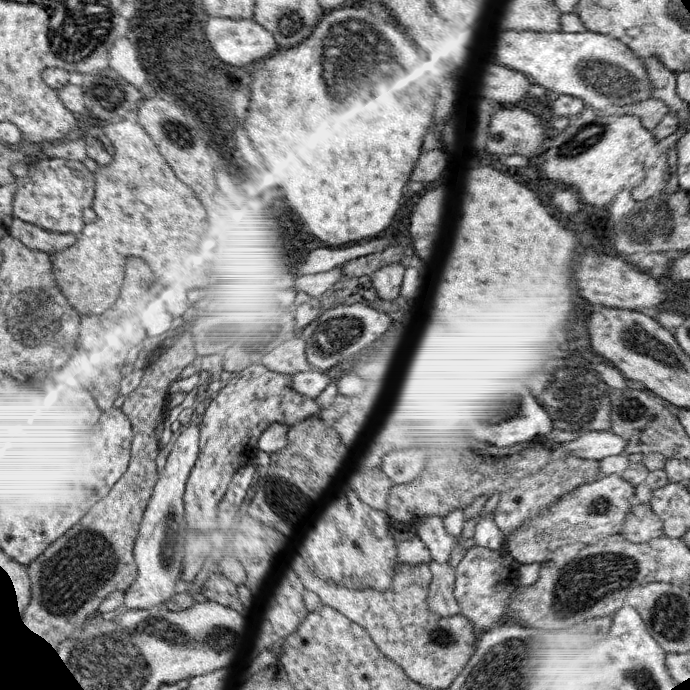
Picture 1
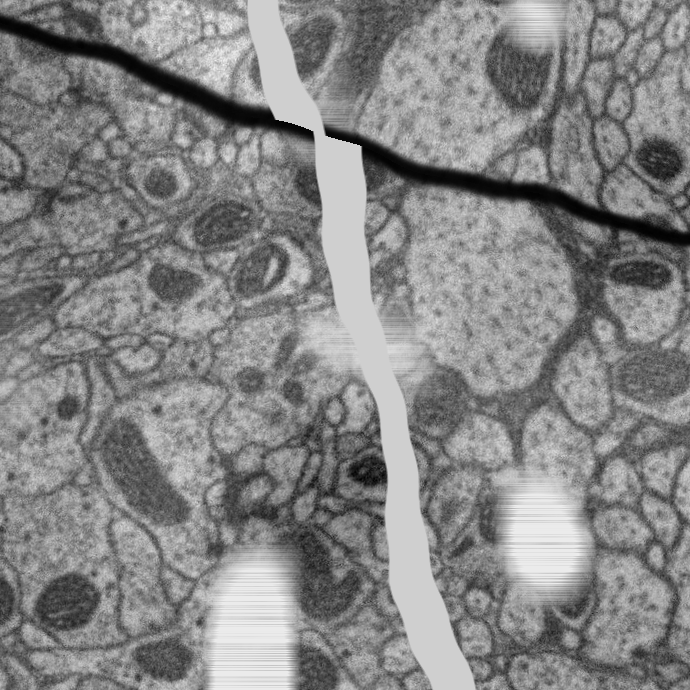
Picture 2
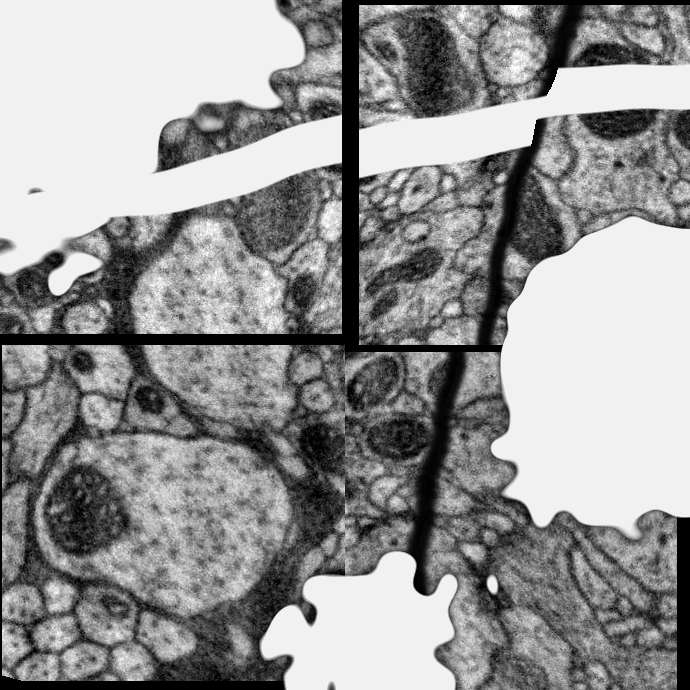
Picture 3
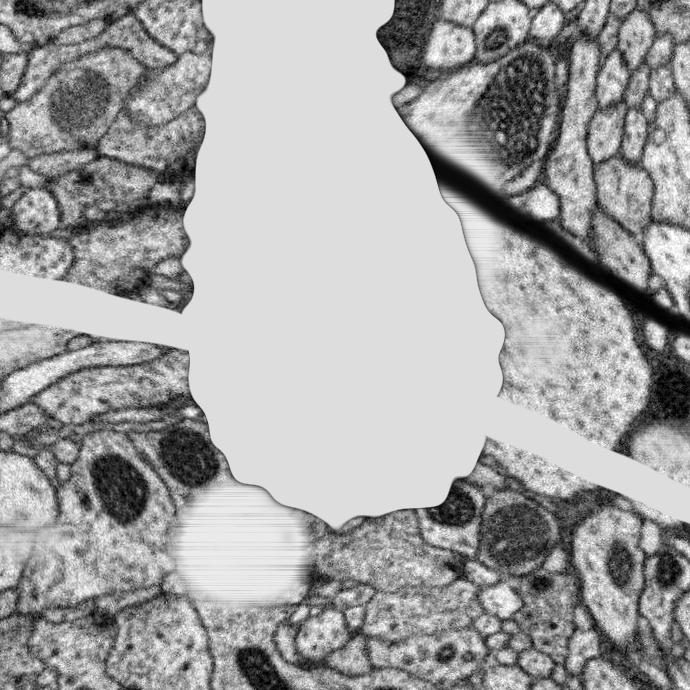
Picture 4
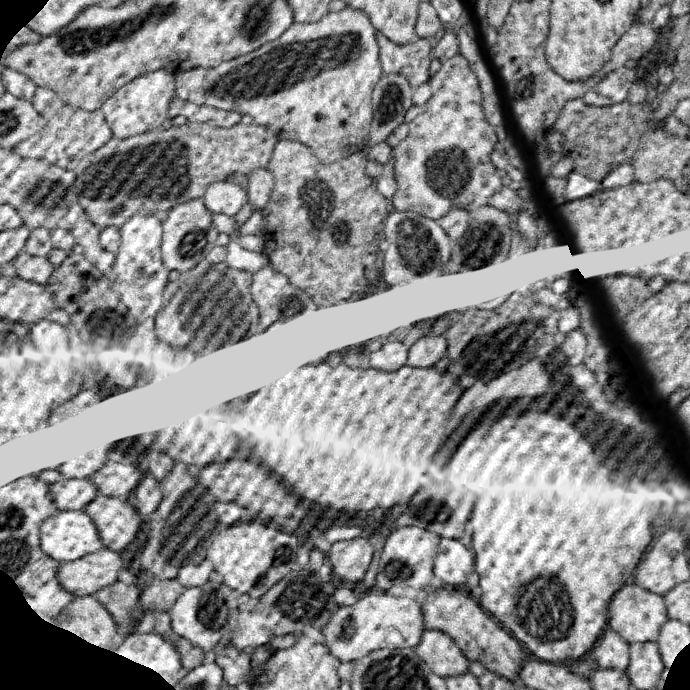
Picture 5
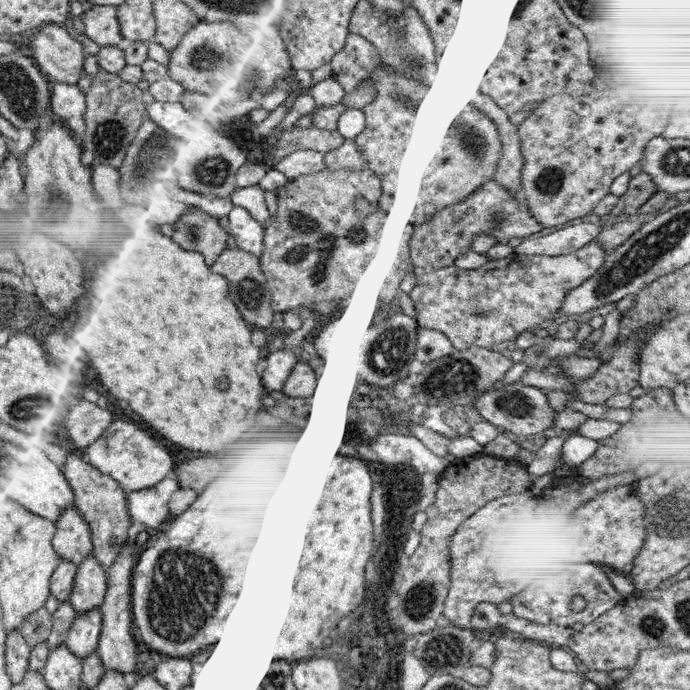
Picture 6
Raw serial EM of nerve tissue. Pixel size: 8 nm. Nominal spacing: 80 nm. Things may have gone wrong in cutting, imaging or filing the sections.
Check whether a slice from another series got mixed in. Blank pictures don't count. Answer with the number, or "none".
none

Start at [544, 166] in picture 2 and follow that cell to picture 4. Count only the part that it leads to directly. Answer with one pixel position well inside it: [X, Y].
[535, 205]

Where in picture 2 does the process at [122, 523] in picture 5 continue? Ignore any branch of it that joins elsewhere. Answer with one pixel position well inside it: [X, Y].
[658, 467]

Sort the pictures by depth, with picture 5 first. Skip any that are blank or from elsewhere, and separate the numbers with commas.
5, 3, 2, 6, 1, 4

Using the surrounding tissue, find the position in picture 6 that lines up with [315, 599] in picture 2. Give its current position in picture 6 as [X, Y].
[226, 58]

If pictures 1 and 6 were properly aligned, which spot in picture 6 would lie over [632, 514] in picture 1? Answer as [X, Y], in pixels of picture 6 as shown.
[173, 31]

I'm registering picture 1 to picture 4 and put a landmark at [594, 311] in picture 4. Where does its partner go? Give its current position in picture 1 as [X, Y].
[493, 205]

